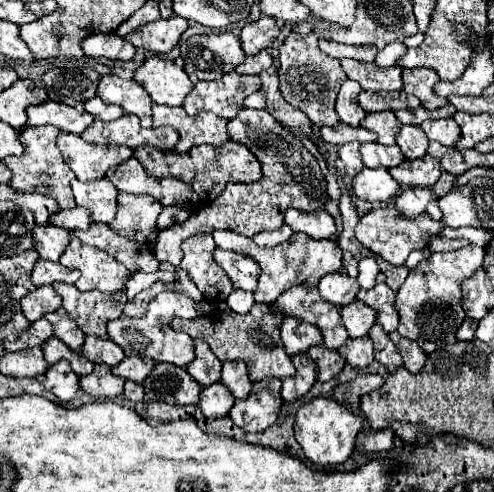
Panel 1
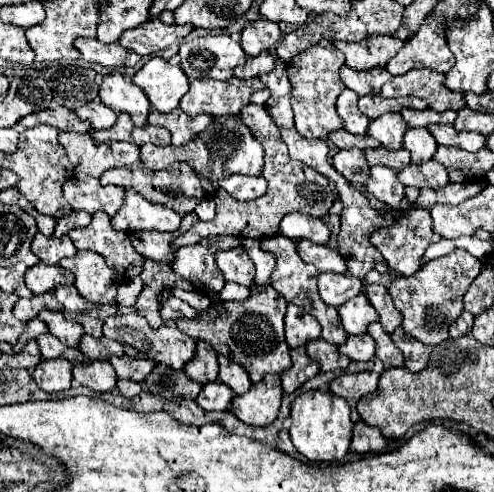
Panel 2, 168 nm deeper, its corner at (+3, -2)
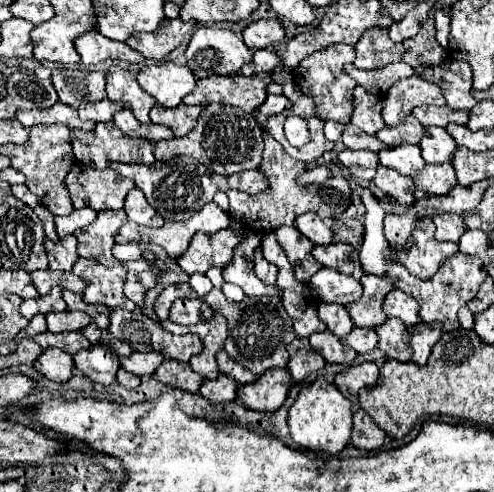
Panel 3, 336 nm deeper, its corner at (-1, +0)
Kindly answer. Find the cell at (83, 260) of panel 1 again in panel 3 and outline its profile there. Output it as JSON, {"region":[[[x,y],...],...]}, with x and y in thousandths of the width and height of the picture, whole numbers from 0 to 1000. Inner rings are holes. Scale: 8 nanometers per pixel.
{"region":[[[156,526],[148,555],[176,575],[176,587],[168,596],[168,612],[209,616],[221,628],[249,624],[249,628],[265,632],[265,628],[277,624],[249,596],[257,543],[249,543],[245,535],[237,535],[229,543],[213,543],[213,539],[200,539],[196,530]]]}

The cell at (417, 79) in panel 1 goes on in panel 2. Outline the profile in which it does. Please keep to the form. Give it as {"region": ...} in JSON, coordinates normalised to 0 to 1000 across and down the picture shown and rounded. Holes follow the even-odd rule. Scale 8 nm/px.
{"region":[[[836,140],[816,152],[804,152],[796,165],[781,169],[771,183],[771,193],[783,199],[848,197],[860,201],[868,222],[877,226],[929,226],[941,217],[937,209],[937,189],[925,185],[905,185],[897,177],[901,152],[889,152],[868,140]]]}

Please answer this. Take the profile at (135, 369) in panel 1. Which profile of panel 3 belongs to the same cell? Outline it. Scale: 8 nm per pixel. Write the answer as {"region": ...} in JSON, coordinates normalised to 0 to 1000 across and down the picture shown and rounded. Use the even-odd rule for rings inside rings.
{"region":[[[302,713],[302,717],[265,717],[261,726],[241,726],[241,734],[245,734],[245,742],[261,754],[261,758],[269,758],[269,762],[277,762],[277,766],[289,766],[289,762],[310,762],[314,754],[318,754],[318,746],[330,738],[330,722],[322,722],[322,717],[314,717],[314,713]]]}

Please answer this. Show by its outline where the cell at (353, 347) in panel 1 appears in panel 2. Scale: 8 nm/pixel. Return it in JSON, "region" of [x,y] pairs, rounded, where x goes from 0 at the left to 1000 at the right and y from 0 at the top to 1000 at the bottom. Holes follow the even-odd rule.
{"region":[[[743,677],[715,681],[686,705],[686,717],[711,734],[747,734],[759,726],[759,693]]]}

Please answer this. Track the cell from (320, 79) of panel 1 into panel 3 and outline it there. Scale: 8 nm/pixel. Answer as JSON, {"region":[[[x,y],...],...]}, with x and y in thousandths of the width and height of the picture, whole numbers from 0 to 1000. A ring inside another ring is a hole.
{"region":[[[694,87],[670,91],[666,100],[650,100],[638,104],[634,112],[617,116],[601,140],[589,144],[597,173],[613,185],[613,193],[630,197],[642,213],[642,230],[666,246],[686,246],[694,254],[706,250],[711,234],[715,234],[715,181],[719,181],[719,165],[711,165],[711,157],[698,148],[698,132],[719,124],[719,100],[702,96]]]}

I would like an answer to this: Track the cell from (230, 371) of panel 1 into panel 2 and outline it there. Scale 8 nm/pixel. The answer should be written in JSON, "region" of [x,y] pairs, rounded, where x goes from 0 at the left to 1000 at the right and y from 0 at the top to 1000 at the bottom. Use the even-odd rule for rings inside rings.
{"region":[[[443,726],[443,770],[468,787],[480,803],[492,803],[504,795],[508,787],[508,770],[500,762],[500,754],[484,742],[484,738],[472,738],[468,730],[455,730],[455,726]]]}

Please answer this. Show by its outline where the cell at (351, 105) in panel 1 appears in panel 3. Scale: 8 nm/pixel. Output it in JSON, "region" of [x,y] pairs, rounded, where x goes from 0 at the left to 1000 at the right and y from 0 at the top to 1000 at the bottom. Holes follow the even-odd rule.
{"region":[[[731,173],[719,177],[715,197],[719,197],[719,226],[715,226],[711,250],[747,274],[759,274],[767,262],[779,258],[775,238],[771,238],[779,201],[767,193],[743,189]]]}

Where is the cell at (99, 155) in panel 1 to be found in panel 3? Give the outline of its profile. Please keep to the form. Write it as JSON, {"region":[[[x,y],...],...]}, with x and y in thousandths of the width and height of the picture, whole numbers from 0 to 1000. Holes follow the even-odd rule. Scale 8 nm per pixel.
{"region":[[[229,246],[217,250],[196,250],[196,258],[188,266],[164,266],[164,262],[148,262],[148,311],[156,319],[156,327],[184,335],[184,339],[221,339],[233,327],[245,331],[289,331],[289,335],[306,335],[314,331],[314,315],[310,315],[310,299],[314,291],[302,283],[285,283],[285,278],[257,278],[249,274]]]}

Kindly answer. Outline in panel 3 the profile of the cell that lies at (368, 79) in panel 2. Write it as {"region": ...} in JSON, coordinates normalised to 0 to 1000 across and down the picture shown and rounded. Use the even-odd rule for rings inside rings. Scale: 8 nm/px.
{"region":[[[820,124],[791,128],[791,132],[783,132],[783,136],[755,140],[755,144],[735,144],[735,140],[723,140],[719,132],[702,132],[698,144],[702,144],[731,177],[739,177],[747,189],[759,189],[759,193],[779,193],[808,161],[836,152],[836,140],[832,140]]]}

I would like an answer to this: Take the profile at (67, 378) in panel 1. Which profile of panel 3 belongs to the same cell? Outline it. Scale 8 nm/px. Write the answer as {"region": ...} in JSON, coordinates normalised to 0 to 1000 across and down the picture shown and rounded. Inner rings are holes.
{"region":[[[103,705],[103,709],[91,709],[83,726],[71,734],[71,750],[91,766],[99,766],[103,774],[132,778],[140,774],[148,754],[148,726],[128,709]]]}

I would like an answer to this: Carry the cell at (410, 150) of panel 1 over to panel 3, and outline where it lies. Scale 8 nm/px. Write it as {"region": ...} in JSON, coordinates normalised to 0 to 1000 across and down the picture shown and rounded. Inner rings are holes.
{"region":[[[864,258],[852,283],[856,323],[864,331],[909,331],[921,311],[921,283],[889,258]]]}

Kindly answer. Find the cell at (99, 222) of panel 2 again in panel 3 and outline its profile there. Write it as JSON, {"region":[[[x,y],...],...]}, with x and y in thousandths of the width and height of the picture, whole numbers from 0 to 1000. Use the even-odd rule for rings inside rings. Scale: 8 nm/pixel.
{"region":[[[200,429],[196,449],[156,465],[152,482],[160,490],[156,518],[168,526],[188,526],[209,539],[221,539],[233,530],[225,506],[233,498],[229,478],[241,470],[241,461],[257,449],[253,429]]]}

